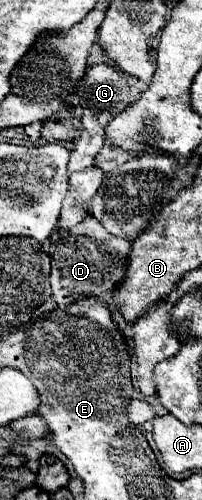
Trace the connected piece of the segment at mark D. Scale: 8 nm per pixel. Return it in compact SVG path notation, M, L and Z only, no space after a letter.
M92 215L72 229L56 229L50 241L44 243L44 251L52 259L50 285L58 307L68 307L92 295L98 299L112 299L114 291L126 277L132 243L134 239L130 237L116 237L108 233Z

